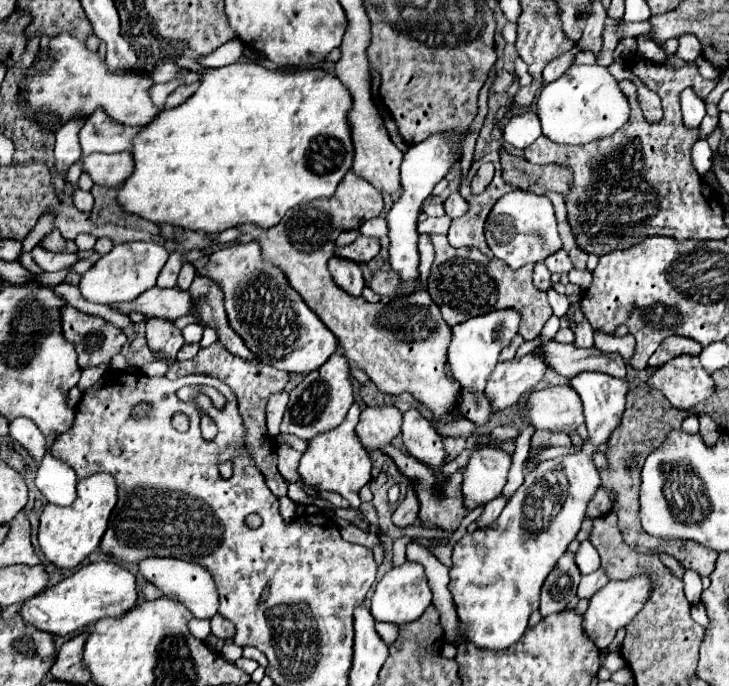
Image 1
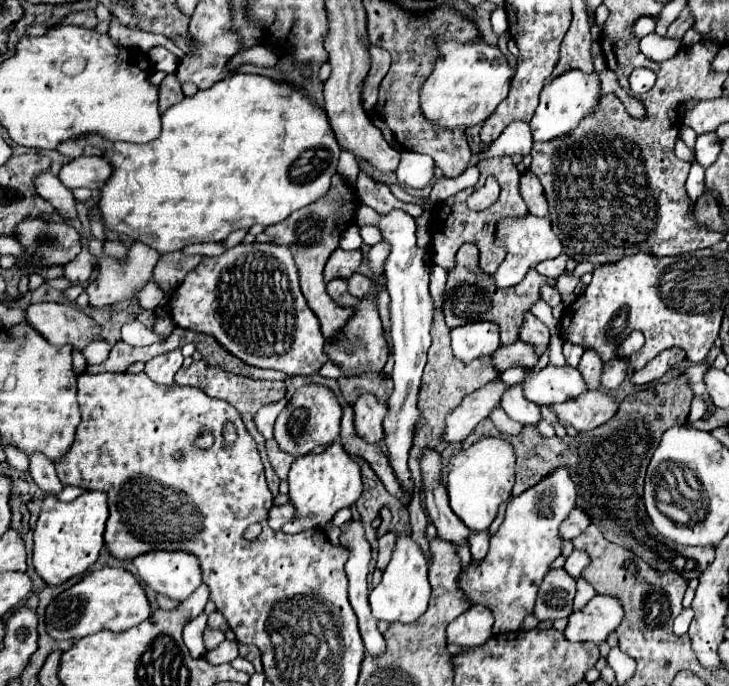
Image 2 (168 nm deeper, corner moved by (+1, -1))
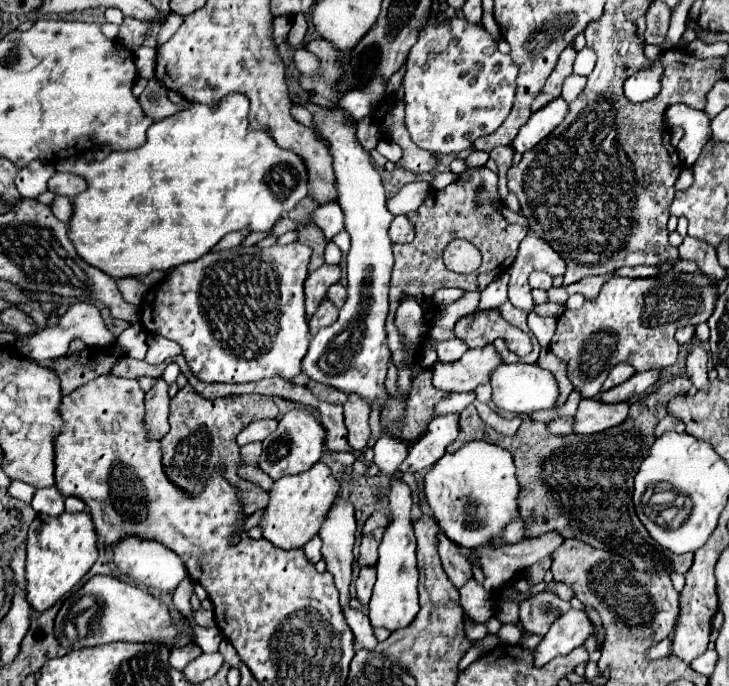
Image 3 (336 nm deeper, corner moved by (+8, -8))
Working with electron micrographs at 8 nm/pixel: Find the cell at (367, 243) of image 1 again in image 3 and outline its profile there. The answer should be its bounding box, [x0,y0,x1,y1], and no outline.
[306,264,342,316]

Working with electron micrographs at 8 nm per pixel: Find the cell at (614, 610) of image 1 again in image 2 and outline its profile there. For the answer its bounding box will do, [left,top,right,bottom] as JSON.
[563,595,623,643]

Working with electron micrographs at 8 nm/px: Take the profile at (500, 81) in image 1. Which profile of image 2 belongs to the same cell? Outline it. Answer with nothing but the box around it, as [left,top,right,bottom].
[419,37,513,129]

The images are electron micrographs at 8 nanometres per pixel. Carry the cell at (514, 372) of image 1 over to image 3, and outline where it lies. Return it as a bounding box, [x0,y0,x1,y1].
[400,414,460,472]

